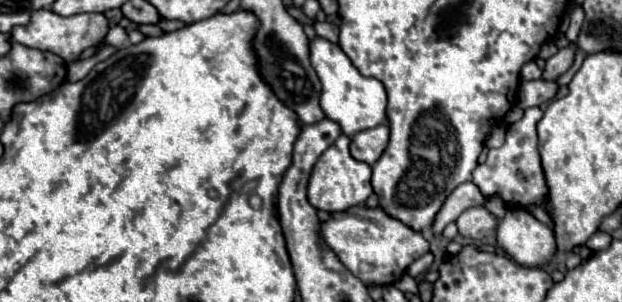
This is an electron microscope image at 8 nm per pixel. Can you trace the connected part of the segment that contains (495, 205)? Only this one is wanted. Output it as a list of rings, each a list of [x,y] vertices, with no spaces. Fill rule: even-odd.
[[[496,195],[494,197],[490,197],[486,203],[484,203],[484,207],[500,221],[502,217],[504,217],[504,213],[506,213],[506,205],[502,203],[502,199],[498,199]]]

